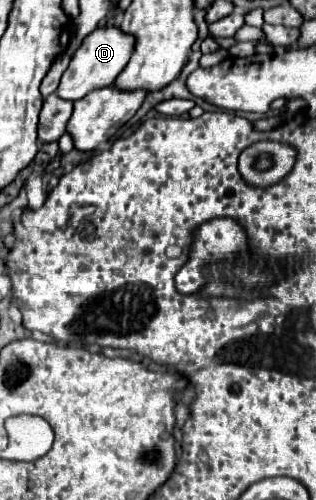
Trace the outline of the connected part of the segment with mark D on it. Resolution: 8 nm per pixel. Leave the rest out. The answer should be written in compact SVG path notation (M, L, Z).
M95 29L95 33L91 33L91 37L83 41L79 53L75 53L75 57L71 59L67 73L63 73L61 77L57 95L67 101L77 101L95 89L109 87L111 81L115 81L115 73L119 73L119 69L127 65L127 57L131 57L131 41L127 41L127 37L119 33L119 29Z

